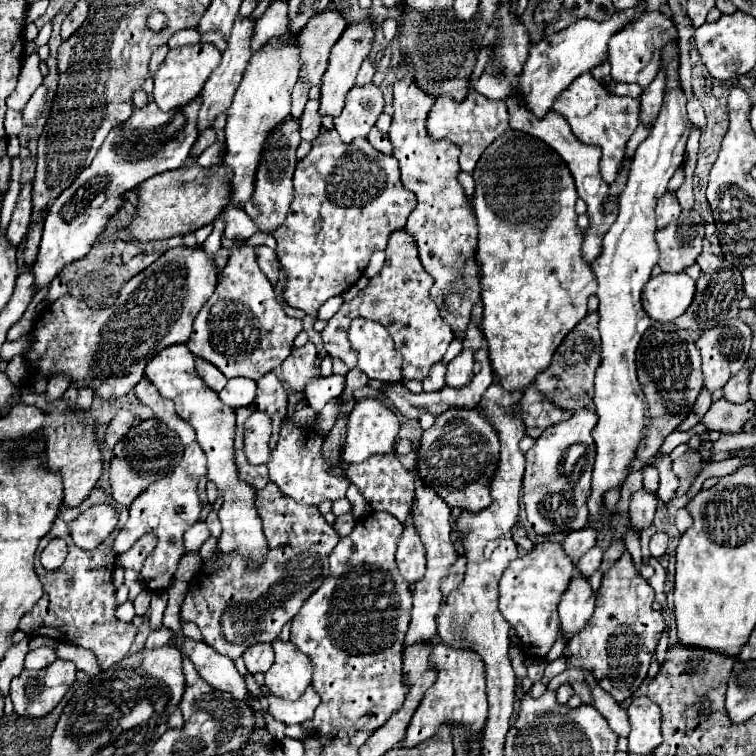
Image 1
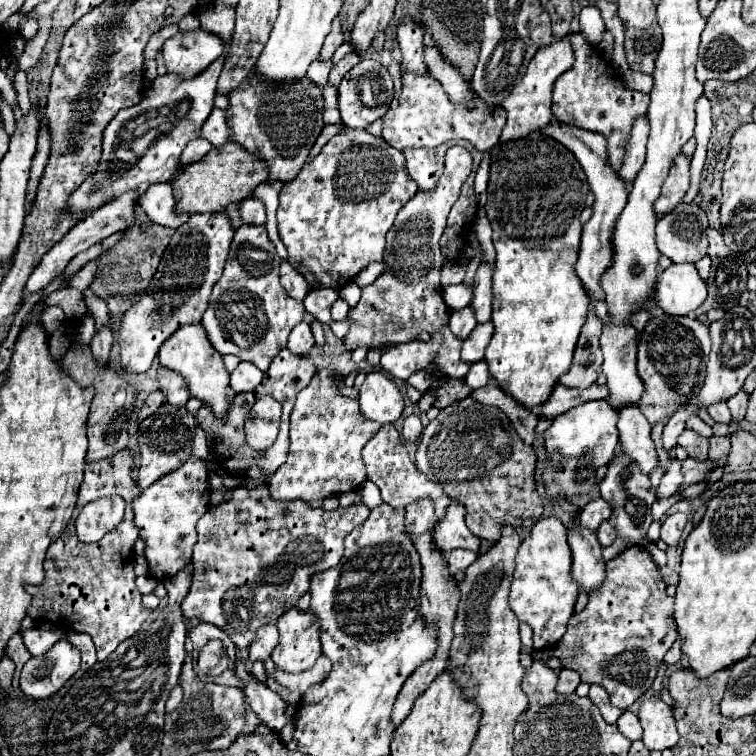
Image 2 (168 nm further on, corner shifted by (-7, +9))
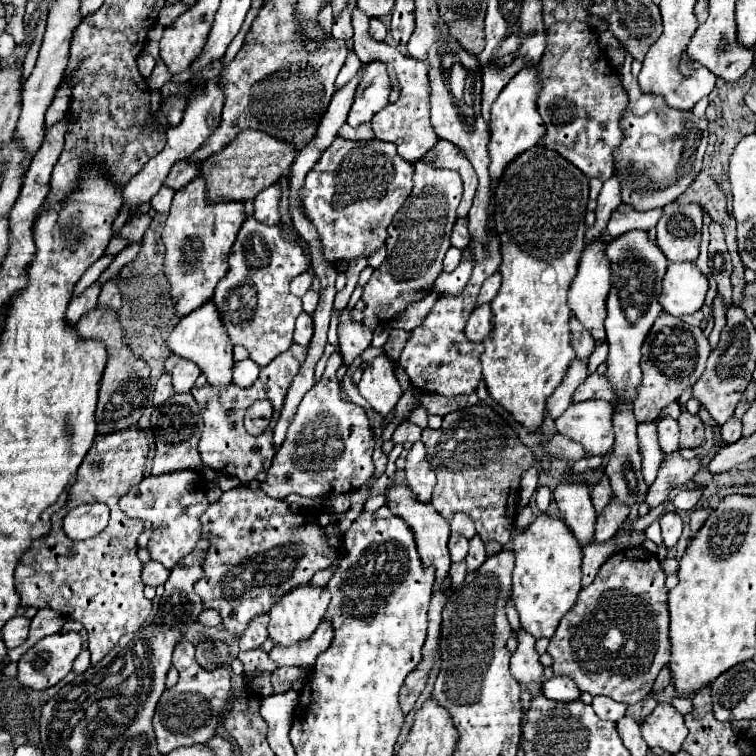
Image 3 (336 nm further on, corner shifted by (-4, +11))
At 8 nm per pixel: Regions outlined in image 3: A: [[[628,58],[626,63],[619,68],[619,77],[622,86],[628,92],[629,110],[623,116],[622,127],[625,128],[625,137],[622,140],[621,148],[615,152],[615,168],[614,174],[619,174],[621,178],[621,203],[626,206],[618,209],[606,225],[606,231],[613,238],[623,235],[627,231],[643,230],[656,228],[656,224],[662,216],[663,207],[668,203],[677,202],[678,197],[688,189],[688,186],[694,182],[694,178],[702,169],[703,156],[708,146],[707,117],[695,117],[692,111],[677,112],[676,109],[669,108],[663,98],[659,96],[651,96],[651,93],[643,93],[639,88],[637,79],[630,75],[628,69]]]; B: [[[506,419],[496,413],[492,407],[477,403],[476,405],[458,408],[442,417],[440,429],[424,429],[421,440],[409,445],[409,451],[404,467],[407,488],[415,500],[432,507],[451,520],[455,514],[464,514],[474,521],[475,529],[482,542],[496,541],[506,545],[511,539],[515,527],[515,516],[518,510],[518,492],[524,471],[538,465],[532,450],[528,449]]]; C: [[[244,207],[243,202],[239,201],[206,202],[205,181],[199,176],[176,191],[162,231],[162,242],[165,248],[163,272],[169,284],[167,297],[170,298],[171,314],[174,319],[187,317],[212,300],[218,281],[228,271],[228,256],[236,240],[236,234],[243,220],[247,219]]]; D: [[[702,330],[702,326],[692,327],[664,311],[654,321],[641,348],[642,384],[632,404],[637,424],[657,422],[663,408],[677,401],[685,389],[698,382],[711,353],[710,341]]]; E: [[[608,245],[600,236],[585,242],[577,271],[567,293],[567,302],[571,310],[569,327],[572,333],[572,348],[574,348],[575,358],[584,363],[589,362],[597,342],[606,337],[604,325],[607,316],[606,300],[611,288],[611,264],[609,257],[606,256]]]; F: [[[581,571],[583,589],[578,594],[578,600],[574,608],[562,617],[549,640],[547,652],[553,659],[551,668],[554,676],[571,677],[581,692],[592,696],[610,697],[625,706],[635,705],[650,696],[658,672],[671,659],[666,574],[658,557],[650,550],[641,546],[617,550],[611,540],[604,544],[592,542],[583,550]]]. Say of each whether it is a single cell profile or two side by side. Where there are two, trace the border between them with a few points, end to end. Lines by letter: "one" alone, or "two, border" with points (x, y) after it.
A: two, border (626, 206), (628, 205), (642, 211), (662, 208)
B: two, border (421, 440), (425, 448), (429, 468), (436, 477), (429, 500), (430, 503)
C: one
D: one
E: two, border (571, 314), (589, 331), (596, 342)
F: two, border (617, 551), (599, 567), (591, 582), (582, 587)

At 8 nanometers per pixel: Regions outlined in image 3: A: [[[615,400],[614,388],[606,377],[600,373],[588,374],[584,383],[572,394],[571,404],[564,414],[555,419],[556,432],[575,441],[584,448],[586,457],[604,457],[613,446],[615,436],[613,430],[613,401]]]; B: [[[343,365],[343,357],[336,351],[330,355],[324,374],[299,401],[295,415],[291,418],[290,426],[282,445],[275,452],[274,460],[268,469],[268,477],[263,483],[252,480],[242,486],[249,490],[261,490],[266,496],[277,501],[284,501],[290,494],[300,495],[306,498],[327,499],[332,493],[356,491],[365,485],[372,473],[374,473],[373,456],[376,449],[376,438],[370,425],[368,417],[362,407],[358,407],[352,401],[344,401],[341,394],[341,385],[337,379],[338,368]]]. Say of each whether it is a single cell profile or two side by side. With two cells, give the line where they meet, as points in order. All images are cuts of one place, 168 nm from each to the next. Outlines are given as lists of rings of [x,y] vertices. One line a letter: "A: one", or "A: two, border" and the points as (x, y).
A: two, border (571, 403), (595, 398), (612, 403)
B: one

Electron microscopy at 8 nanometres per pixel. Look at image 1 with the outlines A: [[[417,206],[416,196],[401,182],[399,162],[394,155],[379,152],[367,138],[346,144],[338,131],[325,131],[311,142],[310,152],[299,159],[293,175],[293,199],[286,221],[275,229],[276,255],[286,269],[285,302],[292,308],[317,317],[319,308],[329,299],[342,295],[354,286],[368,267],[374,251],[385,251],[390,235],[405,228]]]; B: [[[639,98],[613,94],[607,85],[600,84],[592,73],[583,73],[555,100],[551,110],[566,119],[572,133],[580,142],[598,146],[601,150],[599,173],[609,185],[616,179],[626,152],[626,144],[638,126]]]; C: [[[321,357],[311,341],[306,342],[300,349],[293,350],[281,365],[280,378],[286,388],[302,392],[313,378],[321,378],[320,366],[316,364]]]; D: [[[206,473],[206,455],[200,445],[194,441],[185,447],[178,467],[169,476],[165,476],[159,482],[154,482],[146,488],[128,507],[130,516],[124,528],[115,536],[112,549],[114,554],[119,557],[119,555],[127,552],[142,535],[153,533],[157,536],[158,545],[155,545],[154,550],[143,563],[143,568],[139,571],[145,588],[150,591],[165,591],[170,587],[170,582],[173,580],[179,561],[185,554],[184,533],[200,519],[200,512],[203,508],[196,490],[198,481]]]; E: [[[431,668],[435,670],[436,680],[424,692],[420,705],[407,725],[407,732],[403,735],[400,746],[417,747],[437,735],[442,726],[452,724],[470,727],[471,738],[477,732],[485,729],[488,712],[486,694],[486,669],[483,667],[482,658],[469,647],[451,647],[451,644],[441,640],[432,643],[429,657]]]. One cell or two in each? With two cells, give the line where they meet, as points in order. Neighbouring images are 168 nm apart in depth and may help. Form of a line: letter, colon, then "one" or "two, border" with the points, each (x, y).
A: one
B: one
C: one
D: one
E: one

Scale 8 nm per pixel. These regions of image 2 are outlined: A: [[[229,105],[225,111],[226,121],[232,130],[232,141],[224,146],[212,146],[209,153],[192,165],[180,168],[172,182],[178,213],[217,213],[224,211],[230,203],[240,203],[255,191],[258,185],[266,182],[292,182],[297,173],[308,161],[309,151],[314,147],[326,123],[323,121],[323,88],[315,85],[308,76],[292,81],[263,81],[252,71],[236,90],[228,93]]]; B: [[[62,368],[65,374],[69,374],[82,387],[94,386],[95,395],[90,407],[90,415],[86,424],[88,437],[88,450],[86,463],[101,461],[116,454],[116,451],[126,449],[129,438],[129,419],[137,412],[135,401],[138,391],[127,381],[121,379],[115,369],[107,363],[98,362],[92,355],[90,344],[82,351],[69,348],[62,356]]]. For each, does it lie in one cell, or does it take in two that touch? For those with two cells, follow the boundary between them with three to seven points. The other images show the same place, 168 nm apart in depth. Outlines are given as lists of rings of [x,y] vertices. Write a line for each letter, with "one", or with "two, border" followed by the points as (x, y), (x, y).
A: two, border (232, 141), (238, 142), (261, 159), (268, 172), (268, 181)
B: one

